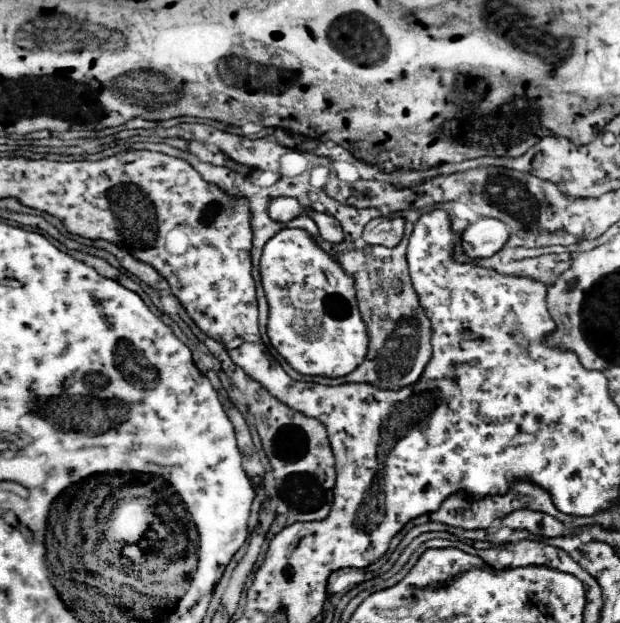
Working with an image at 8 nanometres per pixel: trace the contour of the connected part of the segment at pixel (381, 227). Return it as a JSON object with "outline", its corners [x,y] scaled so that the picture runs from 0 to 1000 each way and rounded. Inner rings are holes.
{"outline":[[[608,348],[608,352],[598,352],[589,361],[585,384],[595,393],[640,396],[644,387],[650,384],[650,361],[653,361],[653,355],[647,348],[634,348],[634,352]]]}

